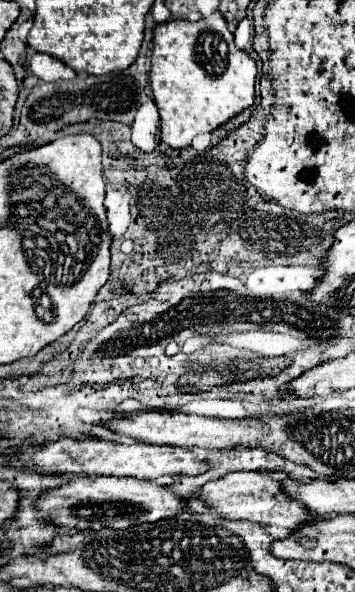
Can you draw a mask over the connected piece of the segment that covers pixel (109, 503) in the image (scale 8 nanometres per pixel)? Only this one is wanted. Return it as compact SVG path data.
M98 477L96 481L70 479L66 485L46 491L38 499L36 507L42 513L52 513L56 527L78 527L78 529L96 529L98 531L98 529L104 529L104 527L128 529L128 527L142 525L142 523L156 523L160 519L170 519L170 517L176 517L176 515L184 513L188 509L188 503L186 503L184 497L174 493L170 487L160 487L160 485L150 483L150 481L140 481L140 479L134 479L134 477Z

